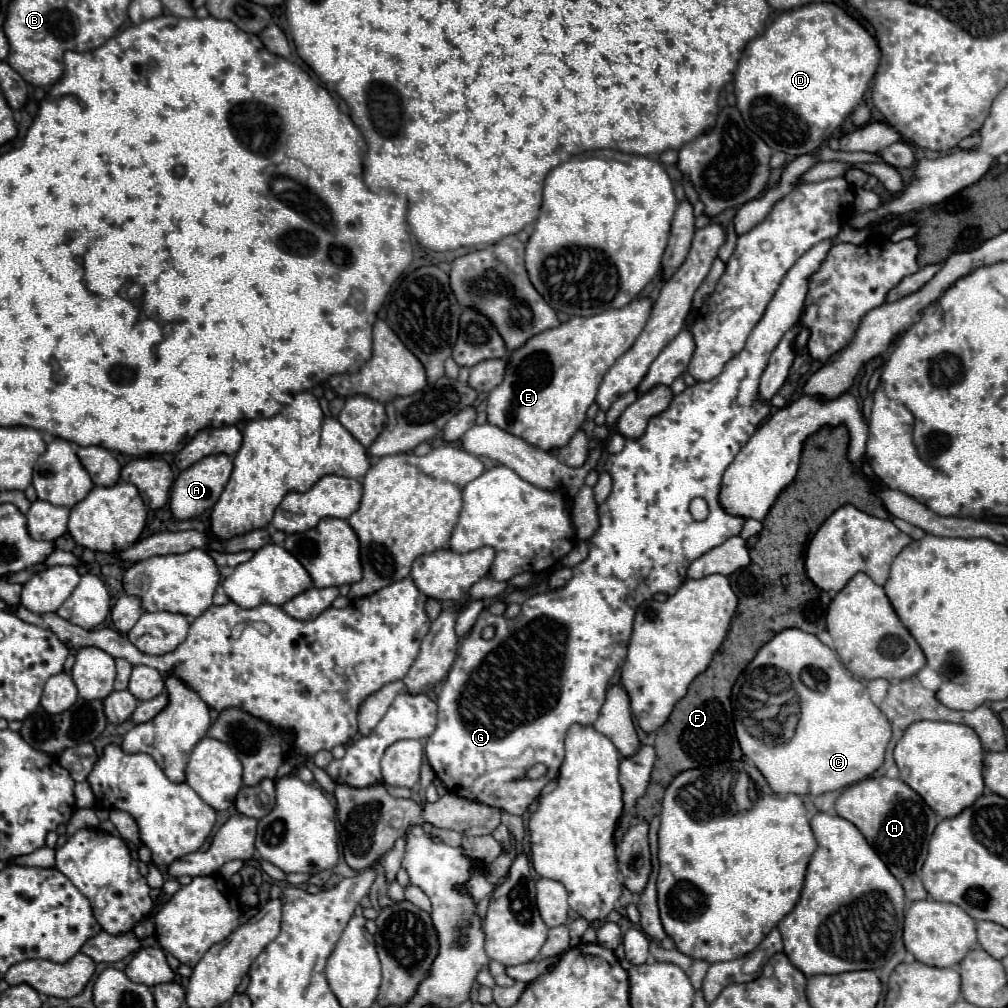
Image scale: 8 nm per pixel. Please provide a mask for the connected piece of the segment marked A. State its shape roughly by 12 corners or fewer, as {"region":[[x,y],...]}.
{"region":[[208,455],[182,471],[170,511],[186,521],[212,509],[232,459]]}

